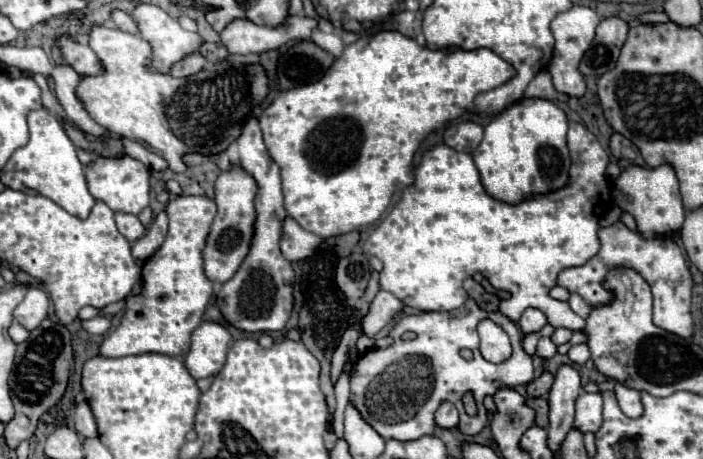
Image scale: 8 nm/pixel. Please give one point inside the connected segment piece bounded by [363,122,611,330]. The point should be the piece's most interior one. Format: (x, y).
(446, 227)

